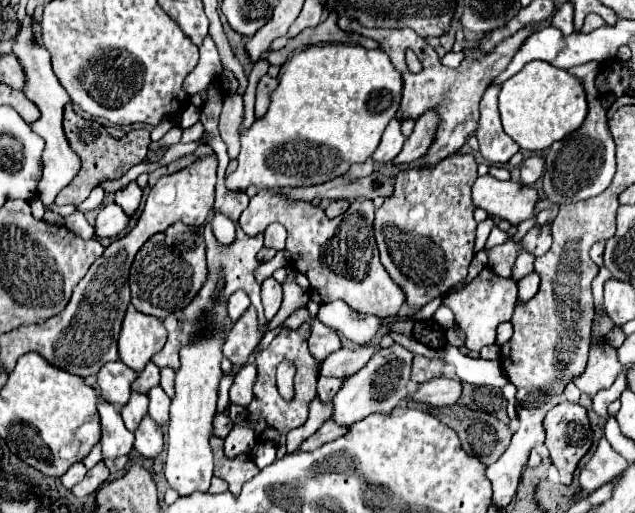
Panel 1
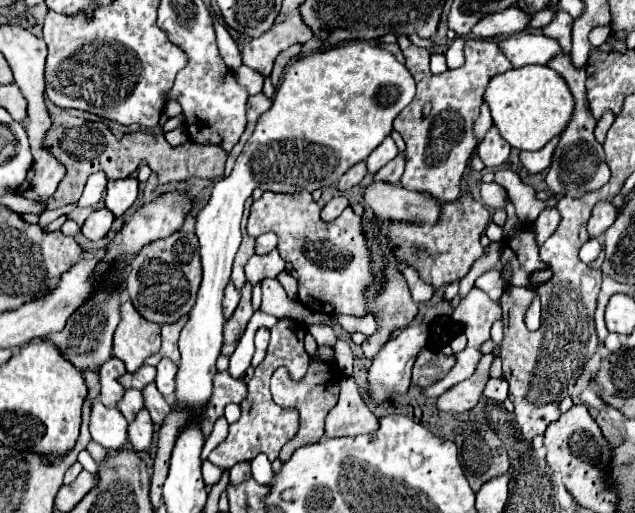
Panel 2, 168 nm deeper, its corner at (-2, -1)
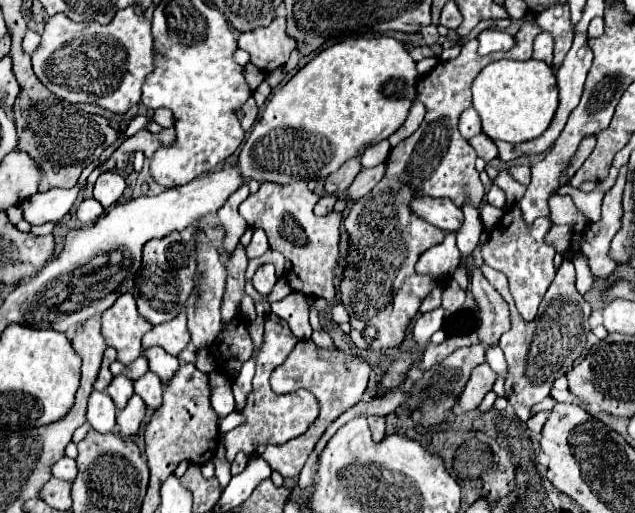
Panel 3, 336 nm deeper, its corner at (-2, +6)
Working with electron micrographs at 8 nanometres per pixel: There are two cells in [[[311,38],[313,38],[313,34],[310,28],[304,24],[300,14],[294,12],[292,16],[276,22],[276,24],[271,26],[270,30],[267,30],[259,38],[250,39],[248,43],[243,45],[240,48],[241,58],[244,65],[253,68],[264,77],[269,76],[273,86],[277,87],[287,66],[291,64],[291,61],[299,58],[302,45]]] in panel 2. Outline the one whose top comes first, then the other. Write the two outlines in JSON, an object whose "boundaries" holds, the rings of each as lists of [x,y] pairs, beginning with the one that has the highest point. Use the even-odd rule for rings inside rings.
{"boundaries":[[[[294,12],[292,16],[276,22],[259,38],[253,38],[241,47],[243,64],[253,68],[262,76],[270,76],[276,57],[284,50],[295,45],[304,45],[313,38],[313,34],[302,21],[300,14]]],[[[295,45],[291,48],[288,48],[287,50],[284,50],[276,57],[272,73],[270,73],[269,76],[273,86],[279,86],[279,82],[281,81],[283,74],[285,73],[285,69],[287,69],[287,66],[291,64],[291,61],[299,58],[301,49],[302,45]]]]}

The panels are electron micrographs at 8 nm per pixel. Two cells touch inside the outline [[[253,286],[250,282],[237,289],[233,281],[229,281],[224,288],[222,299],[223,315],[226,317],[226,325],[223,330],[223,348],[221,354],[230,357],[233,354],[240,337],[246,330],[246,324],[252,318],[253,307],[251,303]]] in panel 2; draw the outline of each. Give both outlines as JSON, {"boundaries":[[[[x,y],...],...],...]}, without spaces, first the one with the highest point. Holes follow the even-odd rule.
{"boundaries":[[[[229,281],[224,288],[224,298],[222,299],[223,315],[226,319],[230,318],[236,311],[240,300],[240,291],[235,287],[233,281]]],[[[250,282],[244,284],[244,287],[239,289],[240,300],[236,311],[226,320],[226,325],[223,330],[223,348],[221,354],[230,357],[233,354],[240,337],[246,330],[246,324],[252,318],[253,307],[251,303],[253,286]]]]}

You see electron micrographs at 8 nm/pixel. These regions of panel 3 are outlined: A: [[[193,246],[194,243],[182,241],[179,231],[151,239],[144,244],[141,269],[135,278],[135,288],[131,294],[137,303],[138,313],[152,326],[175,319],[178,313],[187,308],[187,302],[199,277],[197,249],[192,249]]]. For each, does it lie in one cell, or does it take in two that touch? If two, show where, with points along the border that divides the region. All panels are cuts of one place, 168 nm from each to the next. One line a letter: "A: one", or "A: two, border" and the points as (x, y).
A: one

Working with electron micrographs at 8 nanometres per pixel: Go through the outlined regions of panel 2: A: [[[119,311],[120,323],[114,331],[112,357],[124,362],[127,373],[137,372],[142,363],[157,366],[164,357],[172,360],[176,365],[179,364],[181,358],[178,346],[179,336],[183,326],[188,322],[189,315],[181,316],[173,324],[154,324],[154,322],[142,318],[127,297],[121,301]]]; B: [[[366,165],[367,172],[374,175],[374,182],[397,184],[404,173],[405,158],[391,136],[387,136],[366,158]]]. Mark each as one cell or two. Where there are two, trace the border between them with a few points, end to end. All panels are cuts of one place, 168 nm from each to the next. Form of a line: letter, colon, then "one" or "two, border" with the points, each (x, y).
A: two, border (161, 325), (159, 329), (160, 345), (145, 362)
B: two, border (399, 154), (386, 164), (373, 174)

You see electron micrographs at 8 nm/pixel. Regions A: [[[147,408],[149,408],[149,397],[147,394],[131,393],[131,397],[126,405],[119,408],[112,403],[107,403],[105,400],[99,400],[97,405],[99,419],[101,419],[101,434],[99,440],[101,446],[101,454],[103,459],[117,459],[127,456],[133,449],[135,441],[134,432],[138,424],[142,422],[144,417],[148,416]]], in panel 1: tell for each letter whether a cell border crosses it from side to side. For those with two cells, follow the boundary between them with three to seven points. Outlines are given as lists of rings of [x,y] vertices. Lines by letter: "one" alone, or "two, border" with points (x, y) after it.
A: two, border (119, 408), (122, 422), (133, 432)

